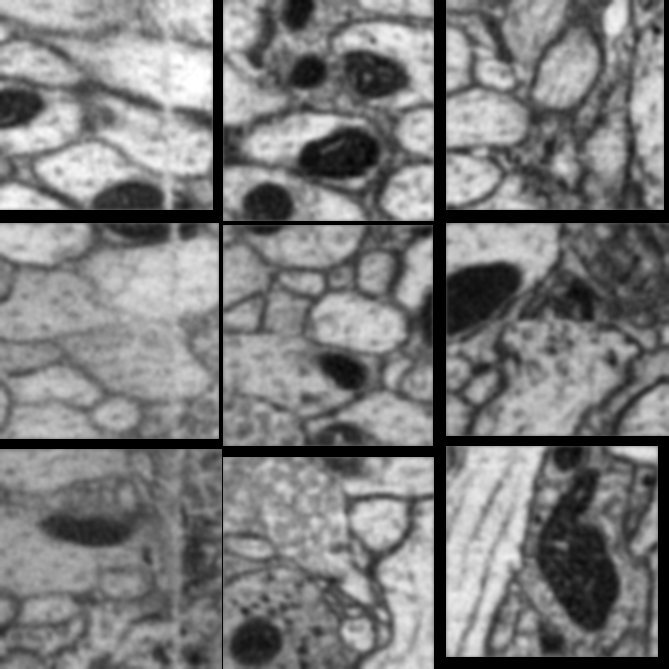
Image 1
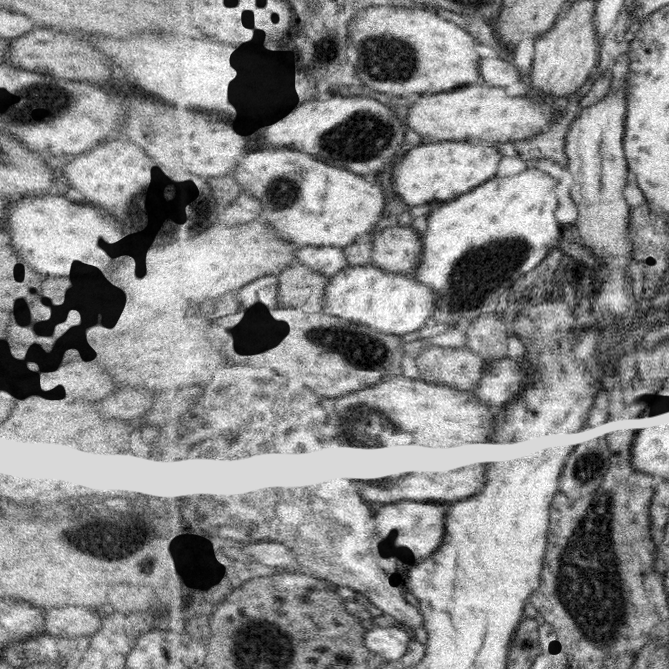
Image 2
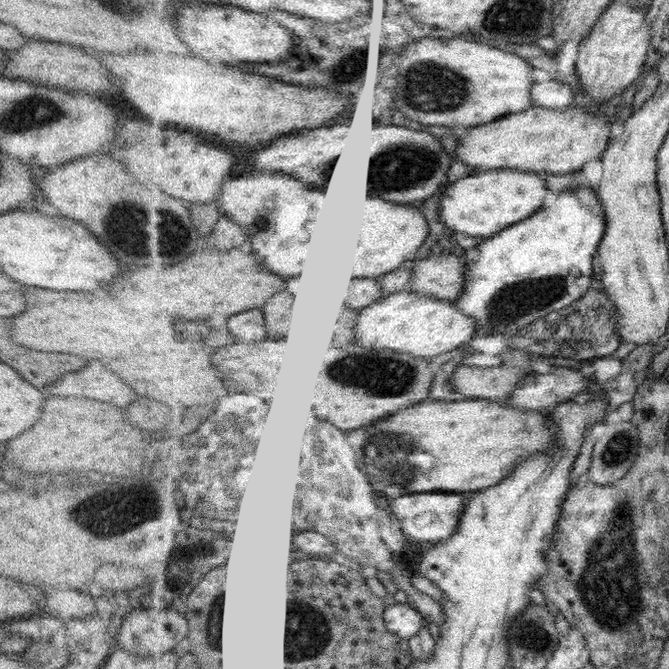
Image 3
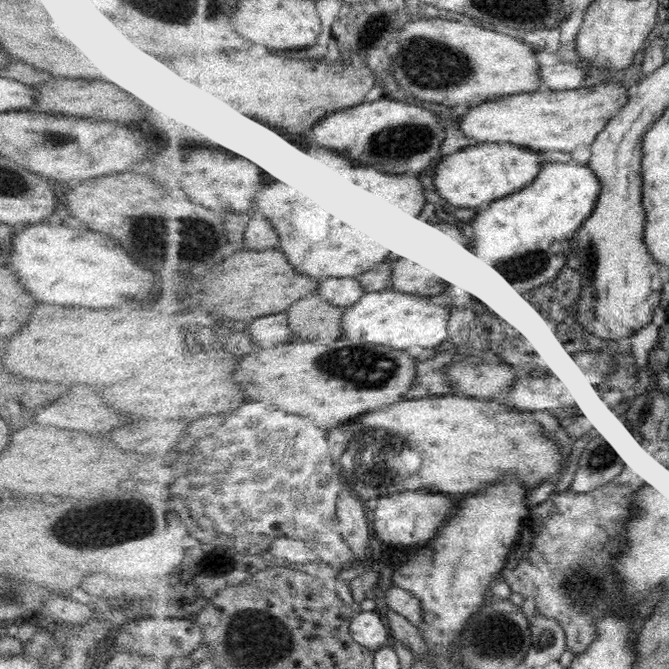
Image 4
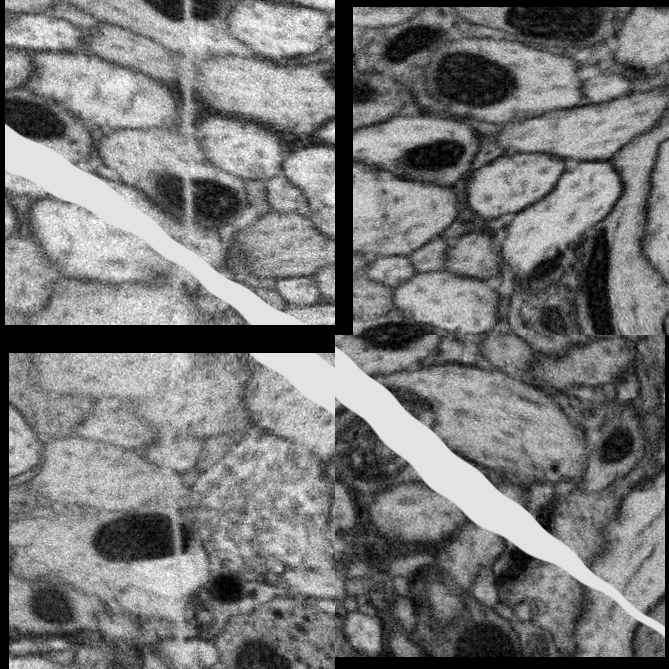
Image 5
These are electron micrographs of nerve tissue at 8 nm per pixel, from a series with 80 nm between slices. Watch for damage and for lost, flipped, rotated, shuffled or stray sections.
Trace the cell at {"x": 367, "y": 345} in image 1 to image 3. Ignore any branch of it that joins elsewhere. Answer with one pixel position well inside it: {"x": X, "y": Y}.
{"x": 428, "y": 327}

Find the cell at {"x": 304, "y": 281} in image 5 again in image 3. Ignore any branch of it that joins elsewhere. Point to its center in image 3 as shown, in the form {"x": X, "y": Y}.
{"x": 249, "y": 327}

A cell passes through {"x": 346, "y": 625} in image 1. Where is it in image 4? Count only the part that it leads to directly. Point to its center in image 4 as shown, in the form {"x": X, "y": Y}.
{"x": 368, "y": 629}

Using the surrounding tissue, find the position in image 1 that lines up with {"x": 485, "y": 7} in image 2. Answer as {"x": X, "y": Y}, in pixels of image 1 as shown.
{"x": 498, "y": 9}

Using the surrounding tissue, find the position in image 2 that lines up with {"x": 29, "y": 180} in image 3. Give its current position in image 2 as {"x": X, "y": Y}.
{"x": 62, "y": 169}

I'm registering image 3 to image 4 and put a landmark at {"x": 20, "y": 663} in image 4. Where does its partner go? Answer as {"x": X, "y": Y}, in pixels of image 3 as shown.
{"x": 35, "y": 658}

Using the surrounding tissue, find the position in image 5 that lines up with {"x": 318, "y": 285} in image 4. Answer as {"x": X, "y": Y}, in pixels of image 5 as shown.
{"x": 357, "y": 265}

